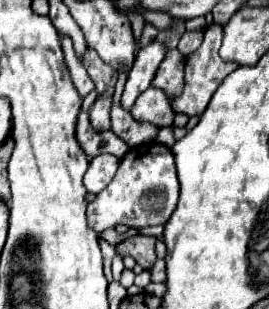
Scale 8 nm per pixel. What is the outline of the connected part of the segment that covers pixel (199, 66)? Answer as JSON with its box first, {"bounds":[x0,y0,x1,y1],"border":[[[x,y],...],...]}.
{"bounds":[171,23,239,117],"border":[[[217,23],[209,25],[209,27],[205,29],[205,39],[203,39],[201,47],[185,59],[185,89],[183,89],[183,93],[171,103],[171,107],[173,107],[175,113],[185,113],[185,115],[189,115],[189,117],[201,115],[201,113],[205,111],[205,107],[209,105],[209,101],[211,101],[213,93],[217,91],[217,87],[223,83],[223,79],[225,79],[231,71],[235,71],[235,69],[239,67],[237,63],[227,63],[227,61],[223,61],[223,59],[219,57],[217,51],[219,51],[219,45],[221,45],[221,37],[223,37],[221,25],[217,25]]]}

